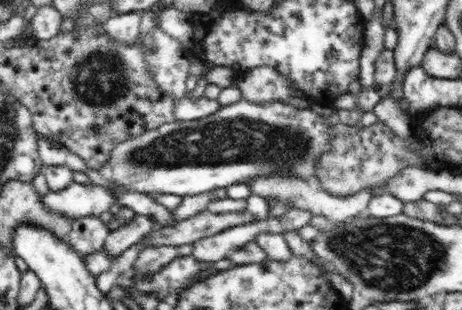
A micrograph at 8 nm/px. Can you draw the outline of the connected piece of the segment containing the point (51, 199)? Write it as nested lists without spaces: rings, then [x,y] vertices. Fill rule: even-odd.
[[[74,183],[60,193],[49,192],[42,198],[50,211],[68,215],[72,220],[87,216],[107,217],[108,210],[117,204],[111,190],[94,183]]]

